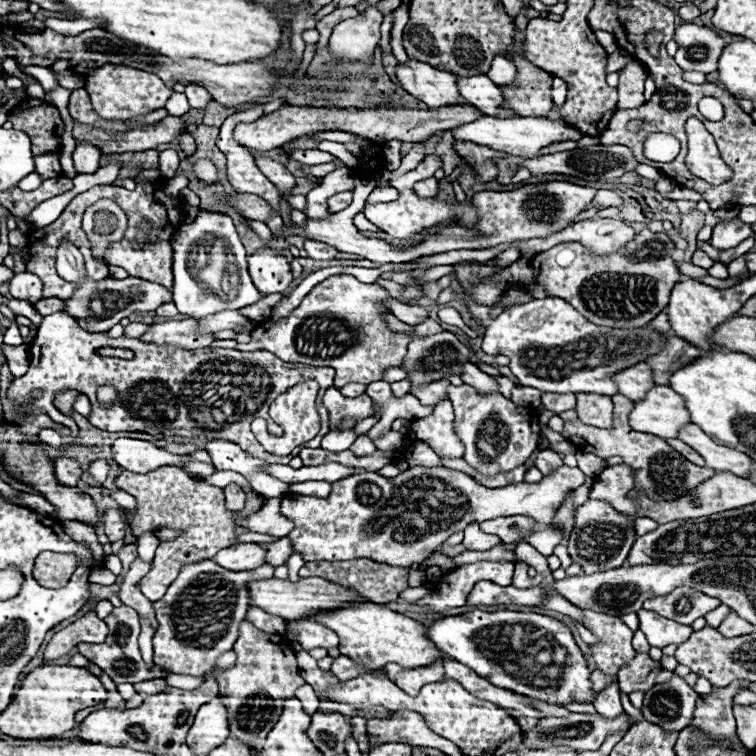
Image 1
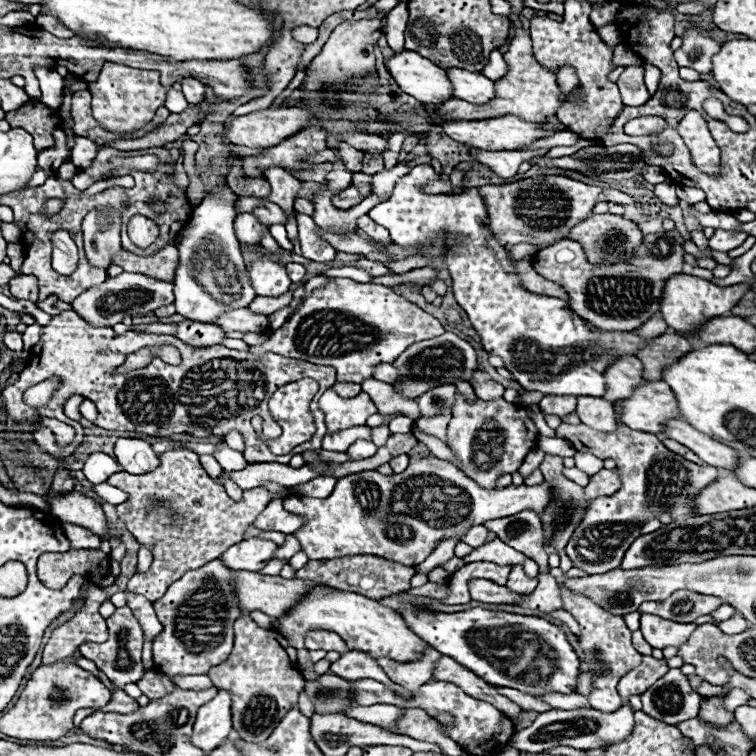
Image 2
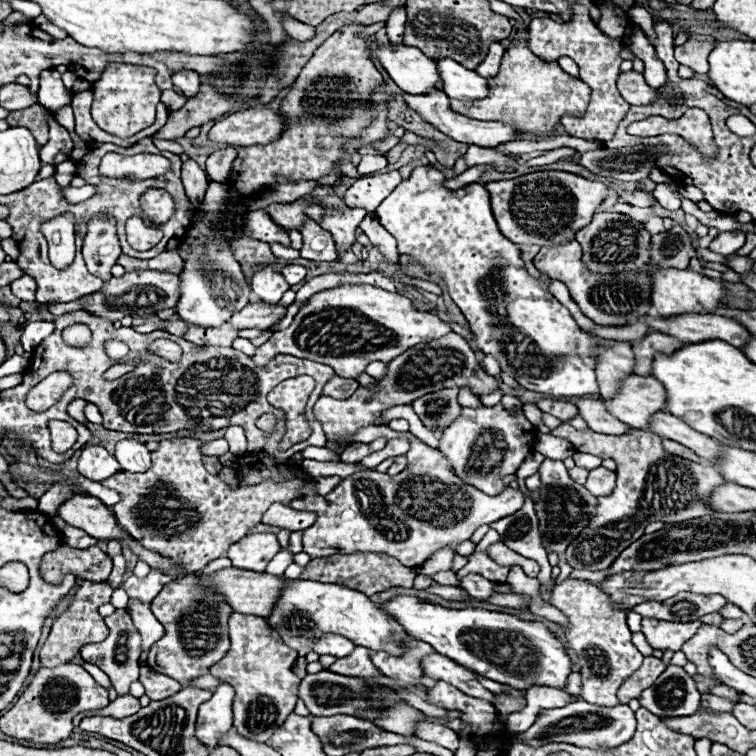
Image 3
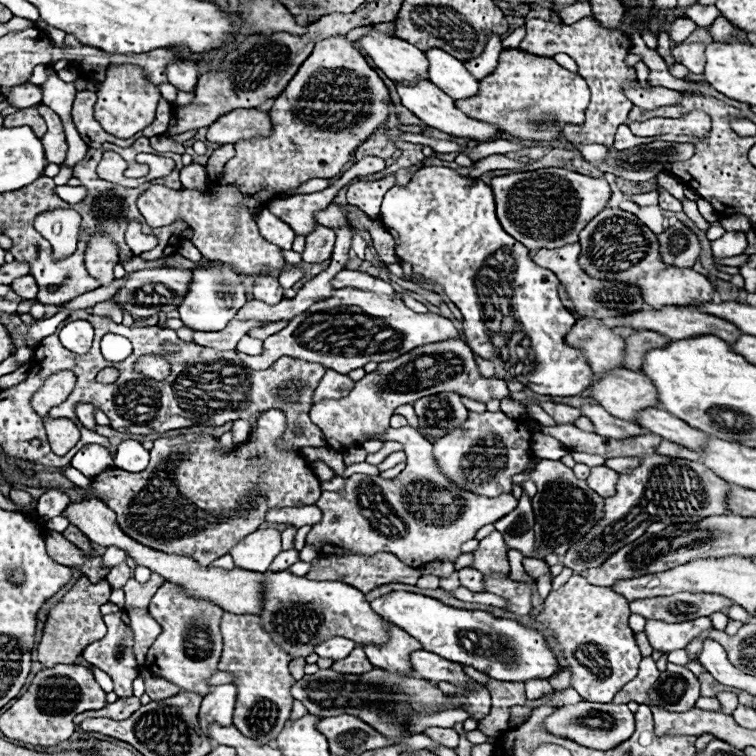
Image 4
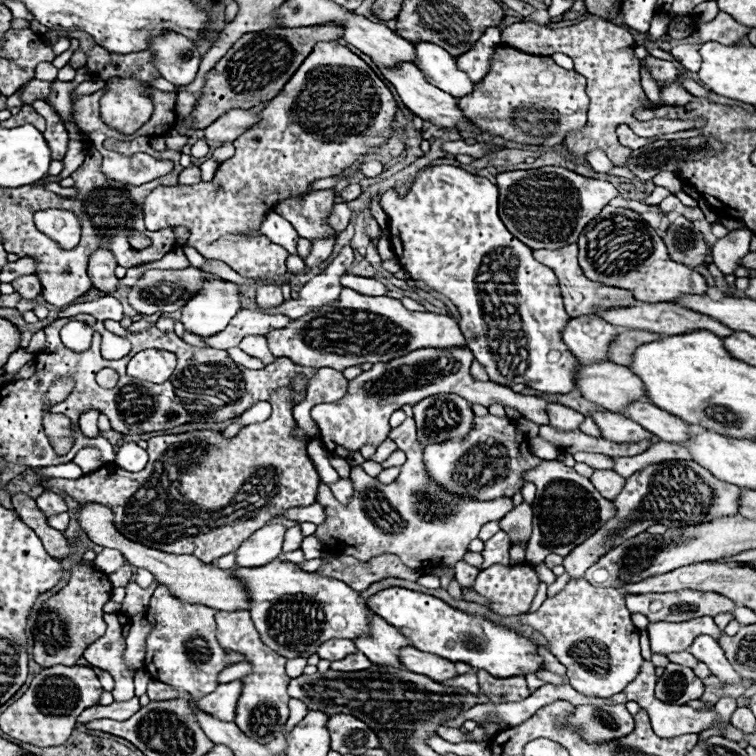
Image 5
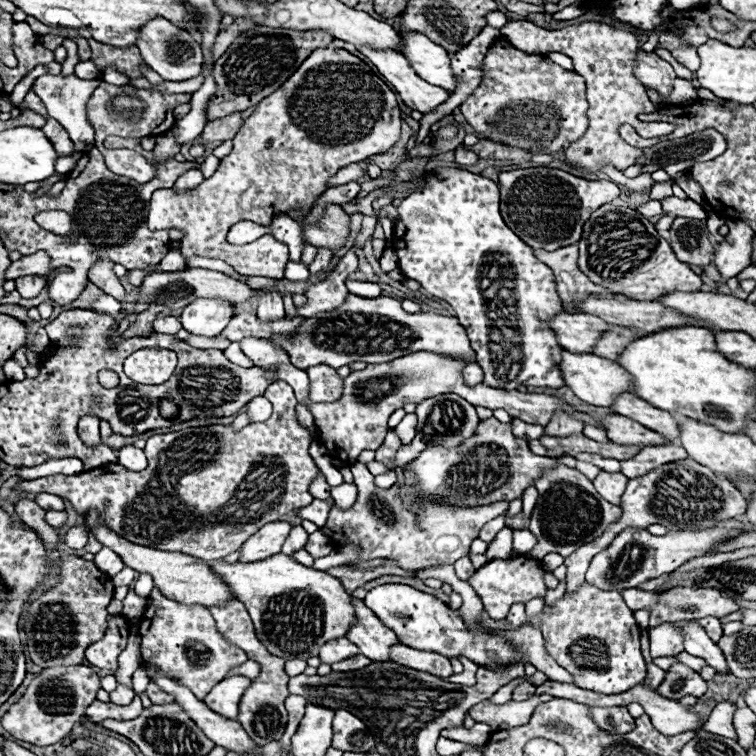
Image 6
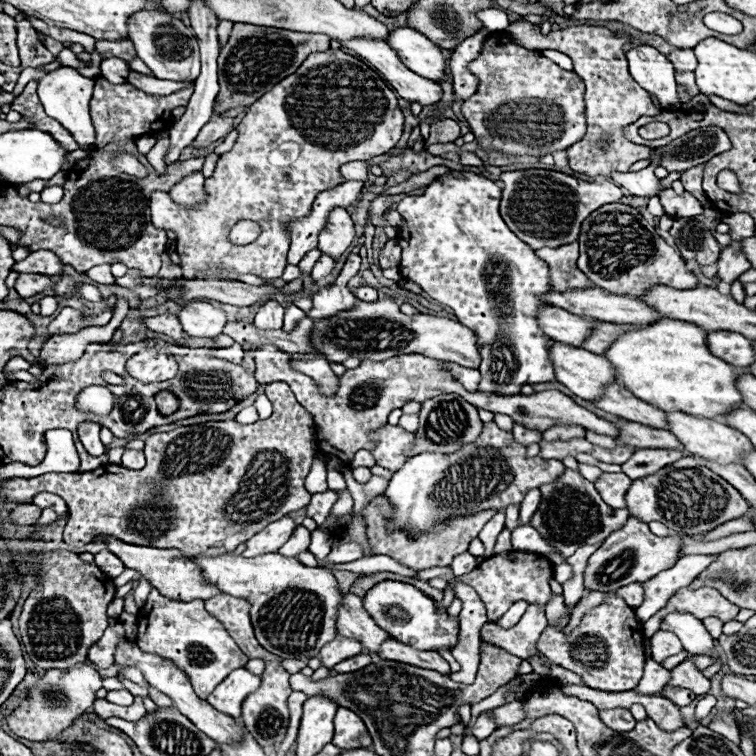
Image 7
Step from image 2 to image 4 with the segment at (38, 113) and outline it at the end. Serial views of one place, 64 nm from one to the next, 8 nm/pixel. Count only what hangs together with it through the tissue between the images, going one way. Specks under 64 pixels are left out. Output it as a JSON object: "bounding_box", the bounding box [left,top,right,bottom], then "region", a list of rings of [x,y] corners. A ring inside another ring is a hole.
{"bounding_box":[4,106,46,138],"region":[[[34,106],[22,108],[22,110],[18,110],[16,114],[10,114],[10,116],[4,118],[4,126],[18,126],[18,124],[30,124],[40,138],[42,138],[44,132],[46,132],[44,120],[42,120],[42,116],[38,114],[38,110],[36,110]]]}

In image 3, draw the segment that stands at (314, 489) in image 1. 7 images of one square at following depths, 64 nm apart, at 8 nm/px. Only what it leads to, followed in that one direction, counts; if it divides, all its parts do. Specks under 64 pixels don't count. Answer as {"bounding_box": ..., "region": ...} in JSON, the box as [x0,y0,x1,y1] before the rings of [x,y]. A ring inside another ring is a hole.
{"bounding_box":[314,476,342,496],"region":[[[318,476],[318,478],[314,478],[314,482],[316,482],[316,486],[318,486],[320,496],[326,496],[328,492],[332,492],[332,490],[342,482],[342,478],[340,478],[340,476],[328,476],[328,478]]]}

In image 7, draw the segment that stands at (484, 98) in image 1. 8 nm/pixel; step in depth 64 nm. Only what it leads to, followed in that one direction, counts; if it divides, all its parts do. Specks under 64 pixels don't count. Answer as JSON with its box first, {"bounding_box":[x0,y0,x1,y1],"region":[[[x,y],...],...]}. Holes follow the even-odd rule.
{"bounding_box":[386,26,446,82],"region":[[[408,26],[394,28],[390,30],[386,42],[398,54],[402,64],[406,64],[418,76],[424,76],[436,82],[446,80],[444,56],[440,48],[430,40],[426,40],[426,36],[422,36],[418,30]]]}

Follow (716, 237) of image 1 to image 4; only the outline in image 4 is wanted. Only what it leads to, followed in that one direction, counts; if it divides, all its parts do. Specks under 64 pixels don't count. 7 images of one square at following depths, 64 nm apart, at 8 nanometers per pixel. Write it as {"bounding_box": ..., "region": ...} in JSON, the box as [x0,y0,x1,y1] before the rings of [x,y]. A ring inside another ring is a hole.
{"bounding_box":[712,232,748,258],"region":[[[726,232],[722,238],[712,242],[712,252],[714,252],[714,258],[730,258],[730,256],[744,254],[746,246],[748,246],[748,240],[744,232]]]}

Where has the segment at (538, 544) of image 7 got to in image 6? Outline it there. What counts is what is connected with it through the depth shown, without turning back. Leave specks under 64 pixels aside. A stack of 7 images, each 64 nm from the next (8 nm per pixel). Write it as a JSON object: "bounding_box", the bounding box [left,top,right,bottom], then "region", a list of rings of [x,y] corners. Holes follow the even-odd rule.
{"bounding_box":[514,530,536,554],"region":[[[514,530],[514,550],[526,554],[536,546],[536,536],[530,530]]]}

